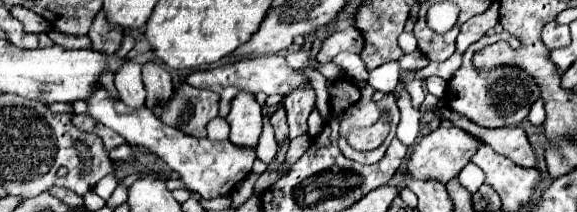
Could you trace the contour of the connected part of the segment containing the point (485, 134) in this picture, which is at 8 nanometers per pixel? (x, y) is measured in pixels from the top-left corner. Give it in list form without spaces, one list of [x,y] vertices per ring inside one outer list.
[[[447,105],[437,107],[435,113],[437,113],[439,119],[449,119],[455,127],[463,129],[465,133],[473,135],[481,143],[489,145],[495,153],[509,157],[517,165],[521,165],[521,167],[535,167],[535,151],[529,145],[527,135],[525,135],[525,131],[521,127],[503,127],[499,131],[475,127],[475,123],[471,123],[469,119],[463,119],[463,115],[451,111]]]

